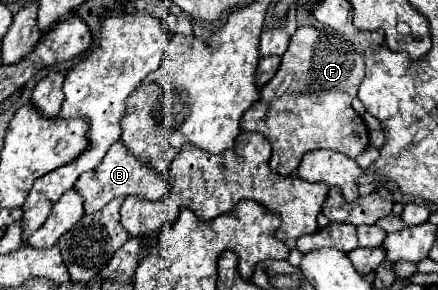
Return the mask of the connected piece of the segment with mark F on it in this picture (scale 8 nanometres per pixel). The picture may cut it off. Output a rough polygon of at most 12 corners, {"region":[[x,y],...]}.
{"region":[[297,28],[243,114],[291,176],[305,152],[357,158],[369,144],[351,108],[359,50]]}

